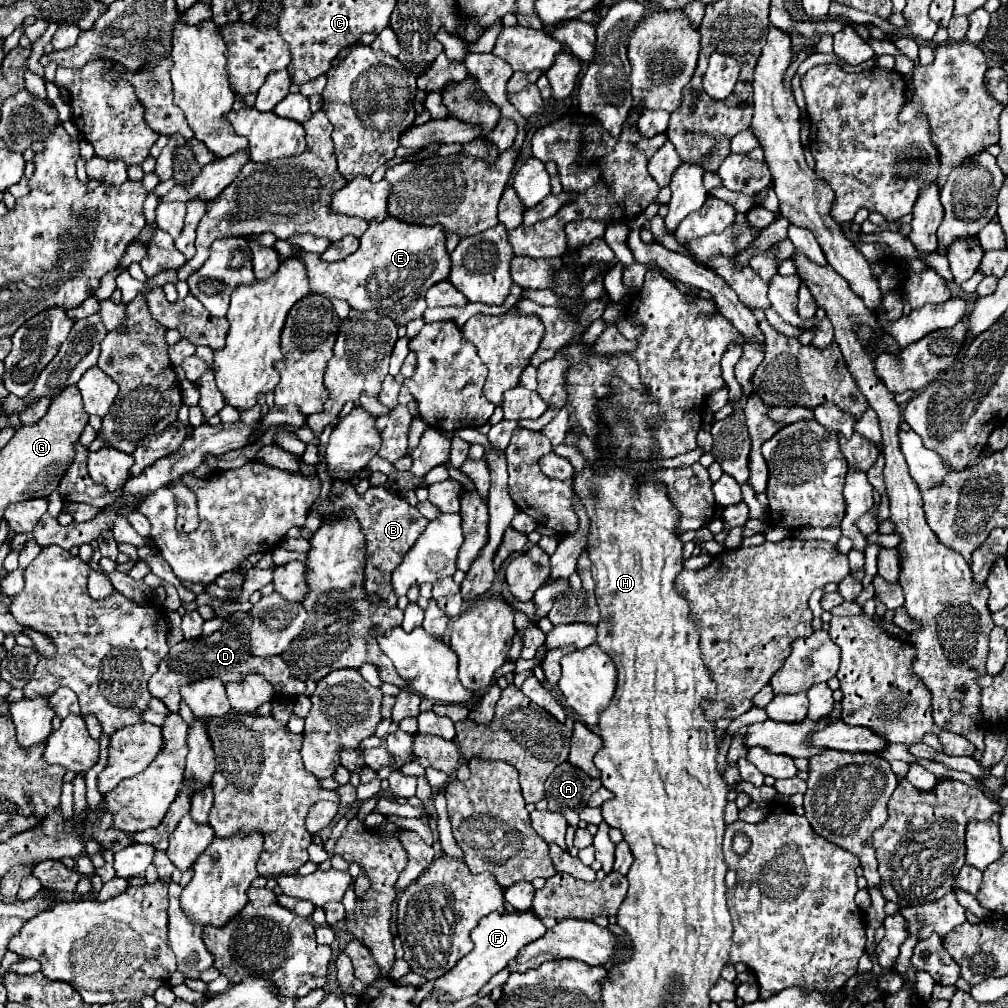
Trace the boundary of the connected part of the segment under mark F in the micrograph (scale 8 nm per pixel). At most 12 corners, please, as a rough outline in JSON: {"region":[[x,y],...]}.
{"region":[[531,909],[487,915],[475,949],[435,981],[437,995],[477,995],[547,927]]}

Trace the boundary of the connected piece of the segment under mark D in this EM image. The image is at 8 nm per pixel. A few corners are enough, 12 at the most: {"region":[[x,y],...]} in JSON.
{"region":[[241,625],[181,641],[149,679],[179,711],[179,687],[259,673],[275,697],[293,701],[305,683],[281,655],[255,657]]}

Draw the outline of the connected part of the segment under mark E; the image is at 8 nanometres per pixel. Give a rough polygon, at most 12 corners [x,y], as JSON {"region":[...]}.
{"region":[[369,223],[341,261],[293,247],[311,293],[423,317],[451,269],[441,227]]}

